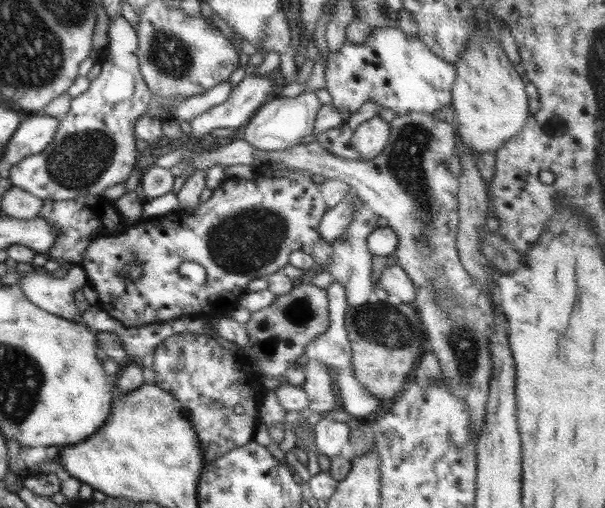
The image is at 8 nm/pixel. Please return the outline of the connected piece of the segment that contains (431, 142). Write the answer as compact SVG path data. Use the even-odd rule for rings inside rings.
M413 112L414 114L404 114L404 116L395 117L389 124L390 126L390 135L388 138L388 142L384 147L384 150L375 156L370 162L369 161L357 161L345 159L339 156L336 156L333 152L327 151L320 143L299 143L292 148L288 148L286 150L262 150L260 148L256 148L252 146L248 141L244 141L240 136L236 139L226 142L221 146L218 145L216 147L212 147L212 149L208 149L207 146L203 152L198 153L198 155L191 155L191 152L183 158L183 160L191 161L190 166L196 169L204 169L208 170L214 164L218 164L222 167L224 166L232 166L235 164L249 164L254 167L260 166L262 163L270 163L270 164L278 164L284 163L287 167L292 167L295 169L302 169L303 171L310 171L313 174L318 174L320 176L324 176L327 180L339 180L345 182L347 185L350 185L352 189L355 190L356 196L358 196L358 200L364 204L364 206L370 208L371 211L374 211L376 215L381 216L382 218L386 218L388 221L388 227L390 227L398 237L398 244L396 252L396 257L394 263L400 265L404 272L410 277L410 280L413 282L415 288L415 300L412 303L417 311L417 315L422 320L423 327L426 329L426 348L432 351L438 359L438 362L441 366L441 374L445 376L445 380L447 380L447 388L449 388L450 392L453 392L454 396L460 396L461 400L465 401L465 409L470 413L470 426L472 428L472 435L474 436L474 441L477 440L477 437L481 433L480 424L485 422L486 416L486 403L489 395L489 382L491 379L491 374L493 373L493 362L491 359L491 351L489 349L489 338L492 333L489 328L489 323L493 320L493 317L488 314L490 310L487 303L482 302L482 294L481 287L478 284L475 284L475 280L471 278L469 272L462 266L461 257L458 254L457 249L457 230L459 225L459 214L458 214L458 200L457 195L459 192L459 182L457 178L454 177L452 172L448 169L448 164L452 160L452 156L458 153L458 145L459 141L456 137L456 127L453 124L449 124L448 122L444 122L444 120L436 120L432 117L432 114L422 114L419 112Z

